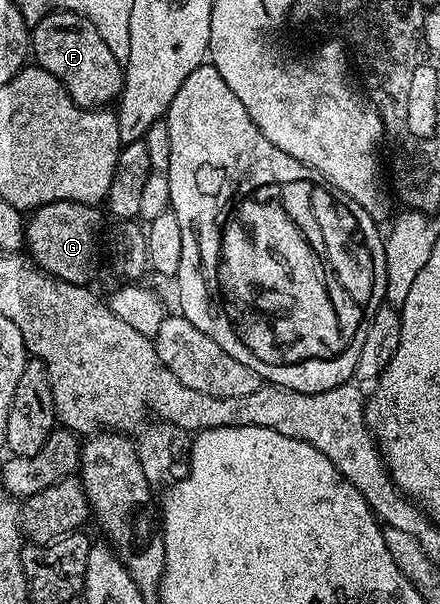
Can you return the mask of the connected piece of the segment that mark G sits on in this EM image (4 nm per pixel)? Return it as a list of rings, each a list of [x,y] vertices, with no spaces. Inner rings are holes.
[[[60,200],[34,209],[25,229],[26,249],[38,268],[69,284],[90,283],[97,268],[101,216],[94,205]]]

